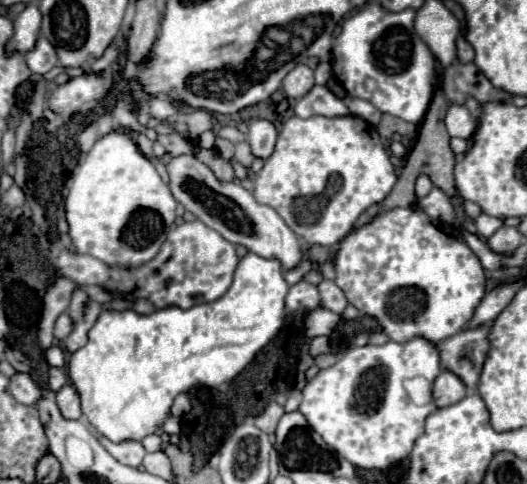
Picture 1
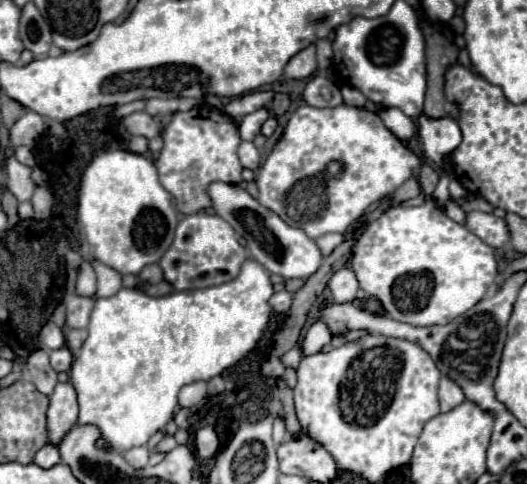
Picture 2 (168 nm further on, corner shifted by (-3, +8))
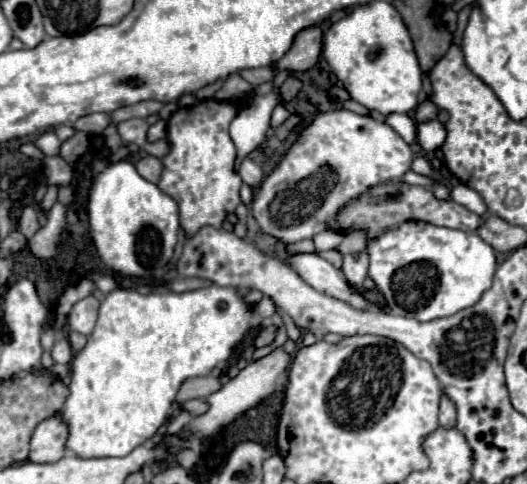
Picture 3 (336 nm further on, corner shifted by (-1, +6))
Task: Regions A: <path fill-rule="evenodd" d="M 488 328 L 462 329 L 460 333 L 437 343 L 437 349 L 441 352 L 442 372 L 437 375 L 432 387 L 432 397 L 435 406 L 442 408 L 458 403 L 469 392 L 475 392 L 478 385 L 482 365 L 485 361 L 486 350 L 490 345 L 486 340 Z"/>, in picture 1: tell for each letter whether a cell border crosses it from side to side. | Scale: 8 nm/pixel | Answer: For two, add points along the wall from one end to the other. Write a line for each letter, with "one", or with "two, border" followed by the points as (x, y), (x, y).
A: two, border (443, 369), (454, 372), (469, 391)

